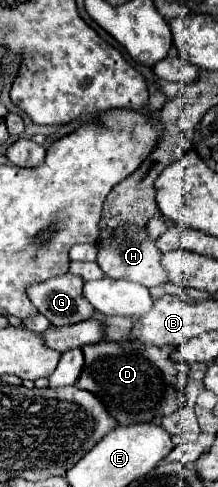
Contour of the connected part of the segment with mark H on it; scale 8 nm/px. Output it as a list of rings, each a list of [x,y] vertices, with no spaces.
[[[132,225],[116,229],[108,247],[102,247],[102,249],[98,247],[98,265],[108,277],[136,281],[144,287],[156,287],[166,283],[166,271],[160,265],[160,257],[162,257],[162,251],[152,241],[148,241],[146,229],[138,229]]]

